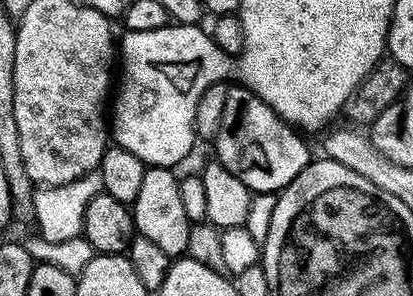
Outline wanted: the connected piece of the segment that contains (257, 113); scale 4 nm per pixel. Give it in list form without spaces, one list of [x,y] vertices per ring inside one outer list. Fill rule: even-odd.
[[[231,86],[228,99],[224,101],[224,118],[220,122],[220,130],[214,135],[212,147],[218,155],[215,156],[217,163],[240,178],[240,182],[244,182],[251,193],[277,194],[289,186],[292,178],[296,178],[296,174],[300,174],[300,170],[304,170],[312,159],[309,146],[301,138],[251,88]]]

